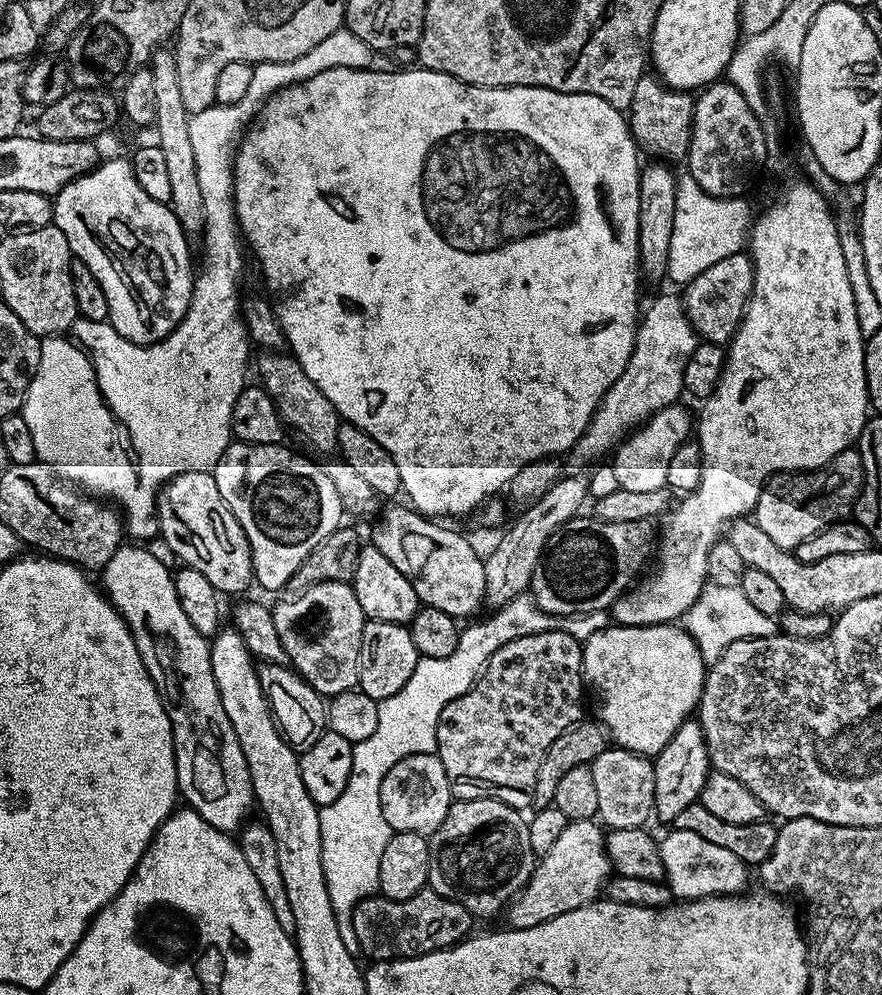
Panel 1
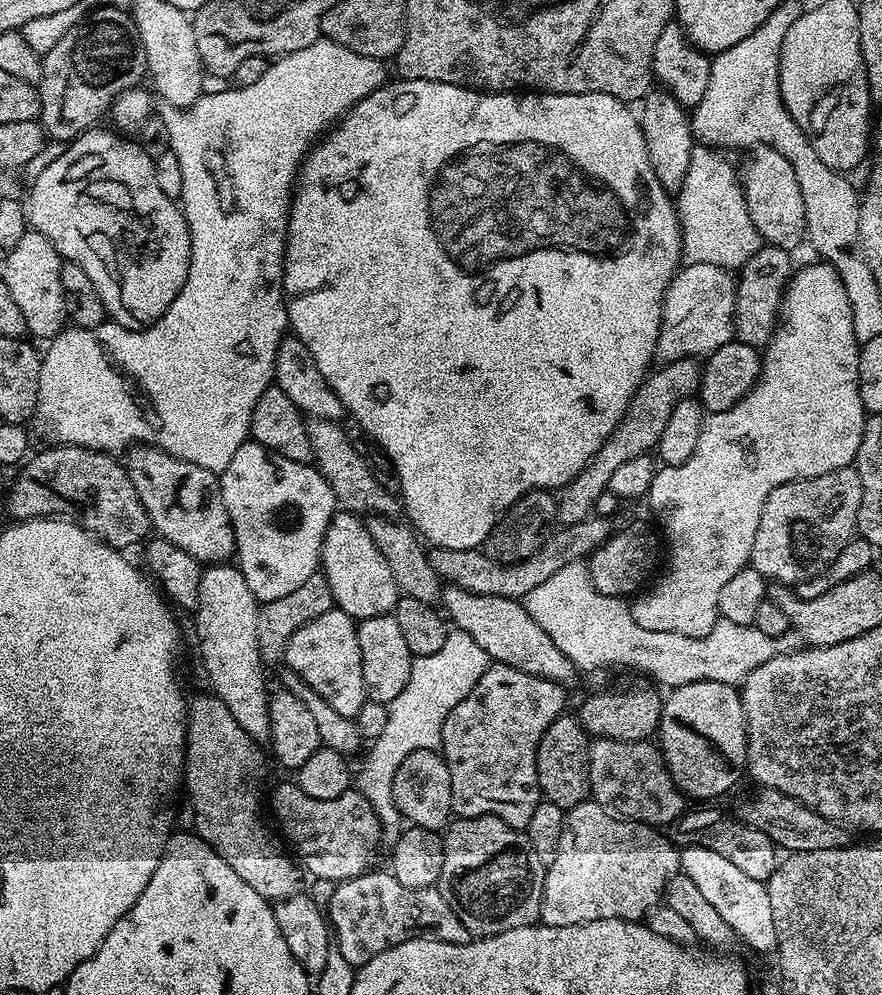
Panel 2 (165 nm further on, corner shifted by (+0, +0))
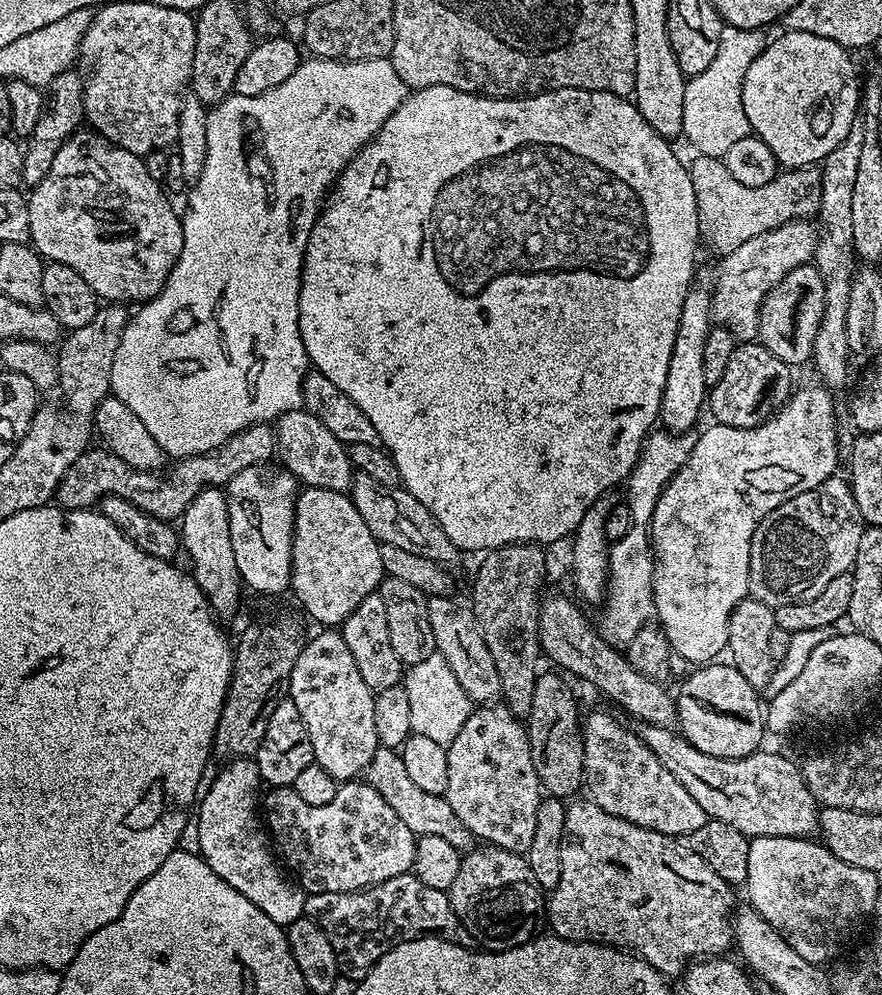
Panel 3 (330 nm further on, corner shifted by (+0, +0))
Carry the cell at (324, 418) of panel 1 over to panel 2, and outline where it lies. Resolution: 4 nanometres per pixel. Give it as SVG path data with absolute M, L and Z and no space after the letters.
M312 418L307 421L307 425L312 447L312 460L322 474L322 478L326 478L330 490L336 496L336 503L341 509L353 514L375 514L389 518L395 517L396 511L398 513L401 511L401 501L376 479L370 466L366 466L362 454L354 450L349 433L347 431L344 433L337 421Z

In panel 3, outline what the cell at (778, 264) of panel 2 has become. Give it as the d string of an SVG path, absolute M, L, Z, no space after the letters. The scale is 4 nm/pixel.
M809 262L800 265L778 286L774 286L764 296L760 307L760 321L758 322L758 340L782 362L789 366L809 363L812 360L814 342L818 334L818 326L822 322L822 310L824 309L824 287L822 286L822 274L818 274L815 263Z

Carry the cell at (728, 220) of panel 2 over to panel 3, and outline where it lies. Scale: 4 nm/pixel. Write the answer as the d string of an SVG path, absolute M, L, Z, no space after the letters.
M697 155L688 169L691 174L691 184L694 188L695 202L699 210L701 235L723 254L742 246L747 239L756 238L767 230L776 229L780 225L788 224L791 220L806 220L815 217L821 208L822 176L819 167L805 166L800 169L789 169L780 172L774 180L764 186L750 188L742 186L730 174L723 159L715 156Z

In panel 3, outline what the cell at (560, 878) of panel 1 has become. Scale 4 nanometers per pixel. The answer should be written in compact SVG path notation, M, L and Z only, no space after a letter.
M584 798L581 804L568 804L566 814L566 830L562 842L562 878L558 878L558 886L551 889L546 900L546 920L552 923L551 931L561 936L564 940L578 940L586 944L610 944L614 948L623 948L635 952L641 956L650 966L654 966L659 972L669 978L679 977L688 967L693 958L716 958L734 944L734 908L731 908L732 896L730 886L714 870L710 870L708 863L698 854L694 854L688 848L687 843L679 839L663 836L661 832L655 832L649 828L638 826L634 822L626 822L614 814L606 814L591 799Z

